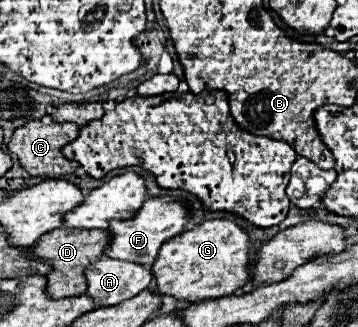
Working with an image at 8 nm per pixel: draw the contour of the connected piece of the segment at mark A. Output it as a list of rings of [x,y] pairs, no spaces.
[[[103,256],[85,268],[85,278],[87,296],[93,298],[95,306],[115,306],[145,290],[153,274],[139,264]]]

